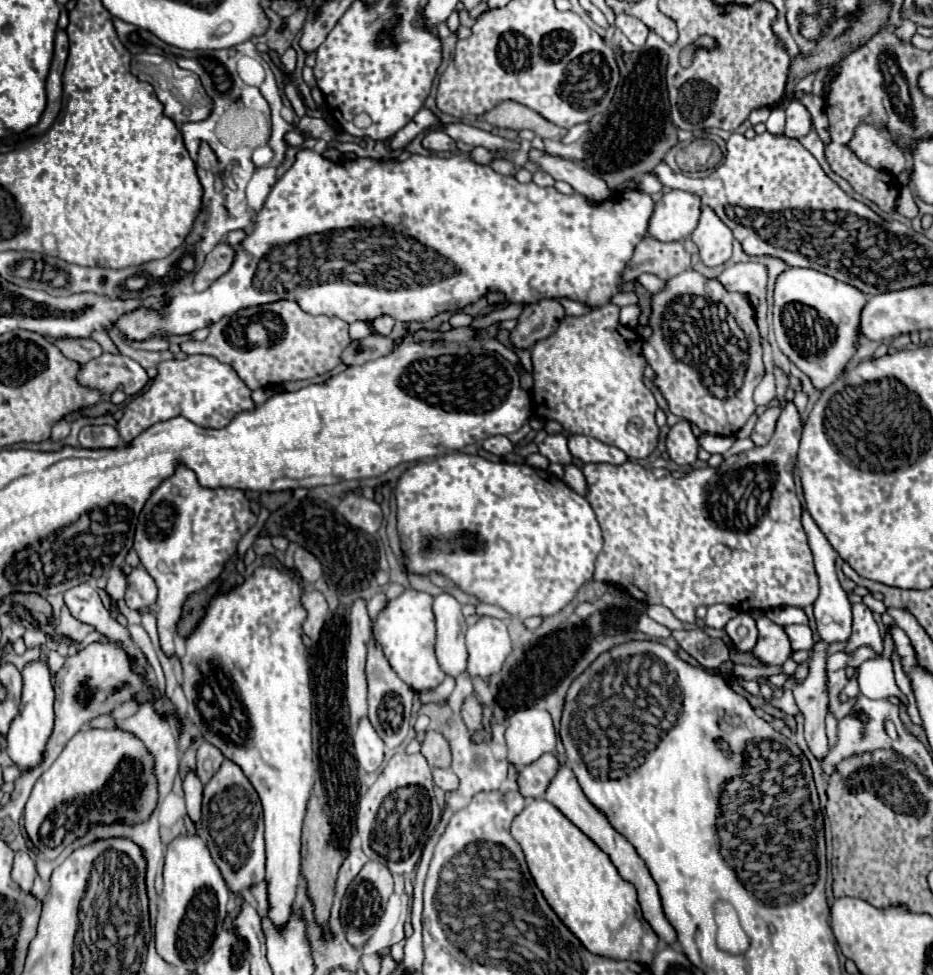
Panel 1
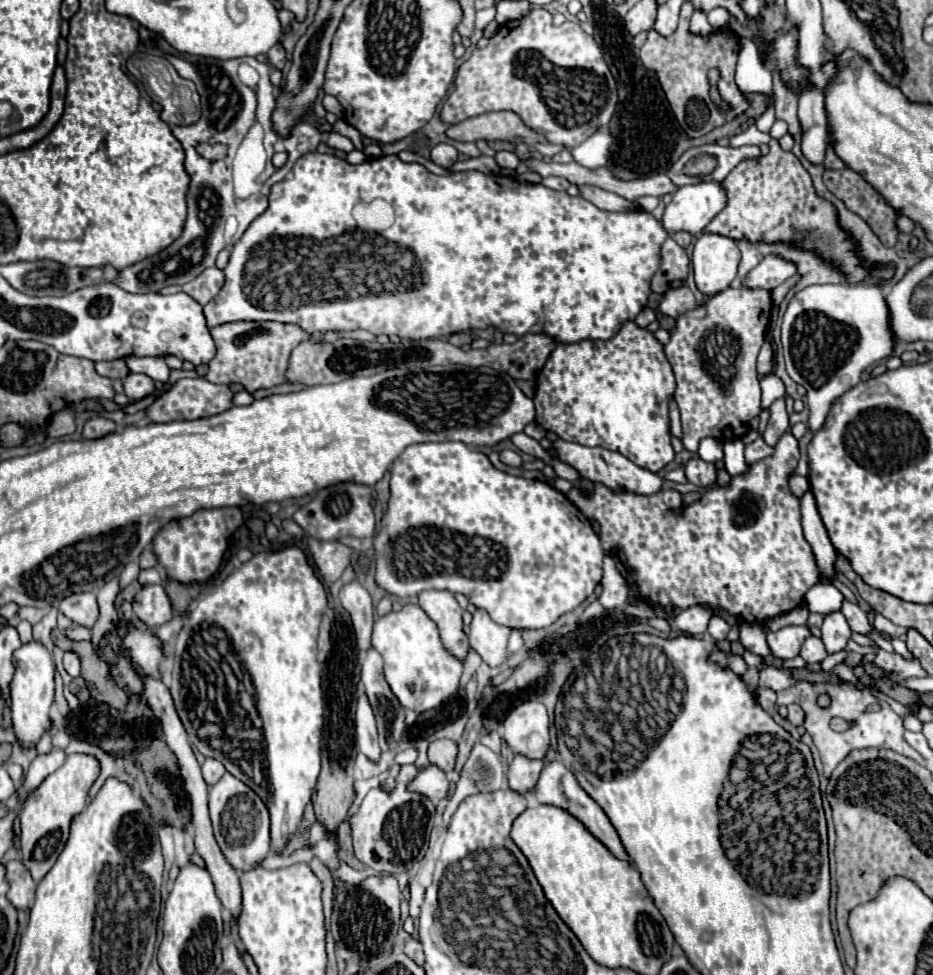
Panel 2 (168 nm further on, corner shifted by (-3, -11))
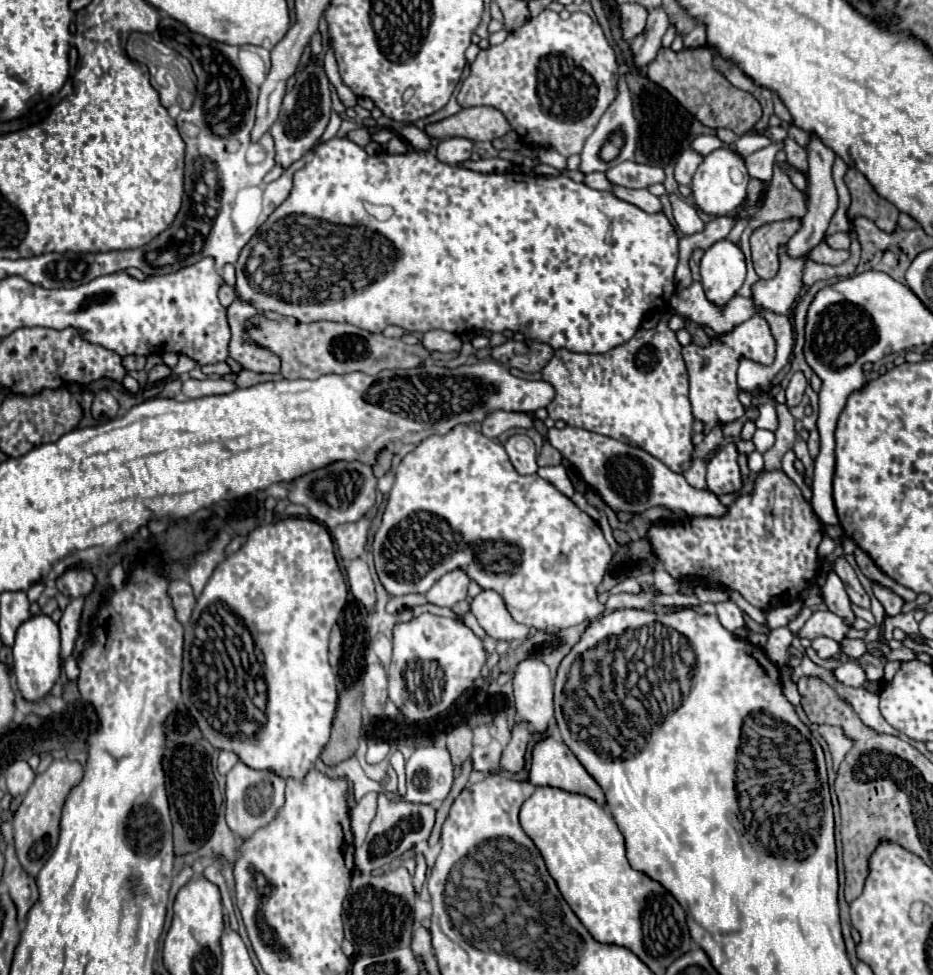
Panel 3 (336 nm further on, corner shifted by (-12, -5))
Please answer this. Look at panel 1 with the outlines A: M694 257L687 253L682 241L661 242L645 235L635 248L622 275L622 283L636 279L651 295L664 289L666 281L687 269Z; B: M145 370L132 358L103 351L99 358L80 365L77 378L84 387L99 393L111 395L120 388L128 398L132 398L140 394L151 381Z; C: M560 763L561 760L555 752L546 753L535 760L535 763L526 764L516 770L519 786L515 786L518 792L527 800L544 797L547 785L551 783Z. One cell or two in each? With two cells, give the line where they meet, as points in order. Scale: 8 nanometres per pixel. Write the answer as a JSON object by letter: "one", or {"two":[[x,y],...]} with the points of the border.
{"A":{"two":[[635,278],[646,272],[653,273],[665,281]]},"B":"one","C":"one"}

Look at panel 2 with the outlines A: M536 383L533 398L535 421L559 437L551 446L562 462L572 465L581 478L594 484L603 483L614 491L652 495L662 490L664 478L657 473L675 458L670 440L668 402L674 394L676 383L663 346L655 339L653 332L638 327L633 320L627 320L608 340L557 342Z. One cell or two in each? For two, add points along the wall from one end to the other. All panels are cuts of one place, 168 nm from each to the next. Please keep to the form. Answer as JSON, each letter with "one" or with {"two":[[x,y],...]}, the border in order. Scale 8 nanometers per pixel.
{"A":{"two":[[559,438],[586,446],[603,446],[623,454],[639,466],[656,473]]}}

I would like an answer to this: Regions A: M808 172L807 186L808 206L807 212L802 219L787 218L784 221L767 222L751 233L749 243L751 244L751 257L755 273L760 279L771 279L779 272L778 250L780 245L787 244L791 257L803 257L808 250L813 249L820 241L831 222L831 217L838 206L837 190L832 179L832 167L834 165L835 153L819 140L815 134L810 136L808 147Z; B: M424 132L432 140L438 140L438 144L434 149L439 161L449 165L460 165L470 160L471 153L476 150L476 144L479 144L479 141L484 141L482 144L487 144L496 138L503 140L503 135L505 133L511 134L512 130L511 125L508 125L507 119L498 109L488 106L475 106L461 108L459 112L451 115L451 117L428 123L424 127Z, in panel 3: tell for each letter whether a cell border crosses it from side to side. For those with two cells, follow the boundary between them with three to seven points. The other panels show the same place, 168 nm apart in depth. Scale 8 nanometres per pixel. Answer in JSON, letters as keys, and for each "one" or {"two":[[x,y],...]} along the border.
{"A":{"two":[[802,219],[801,226],[785,243]]},"B":{"two":[[438,141],[450,136],[463,136],[469,138],[475,144]]}}

